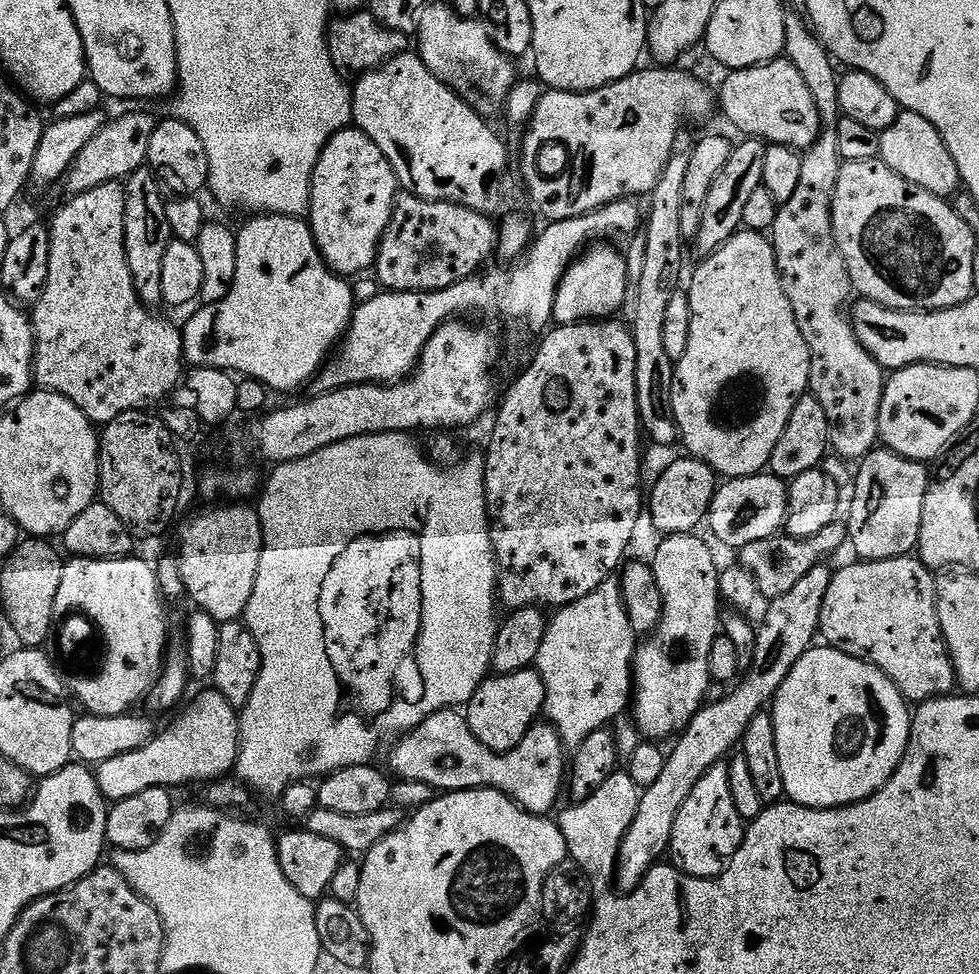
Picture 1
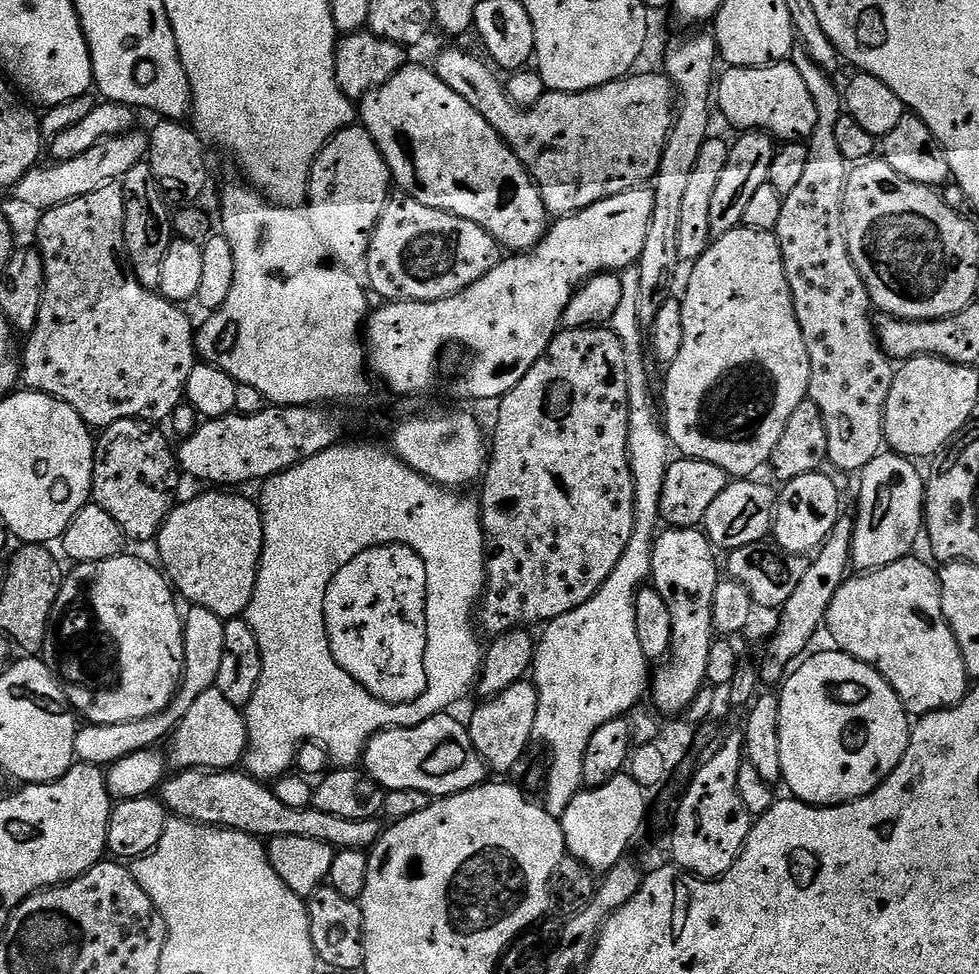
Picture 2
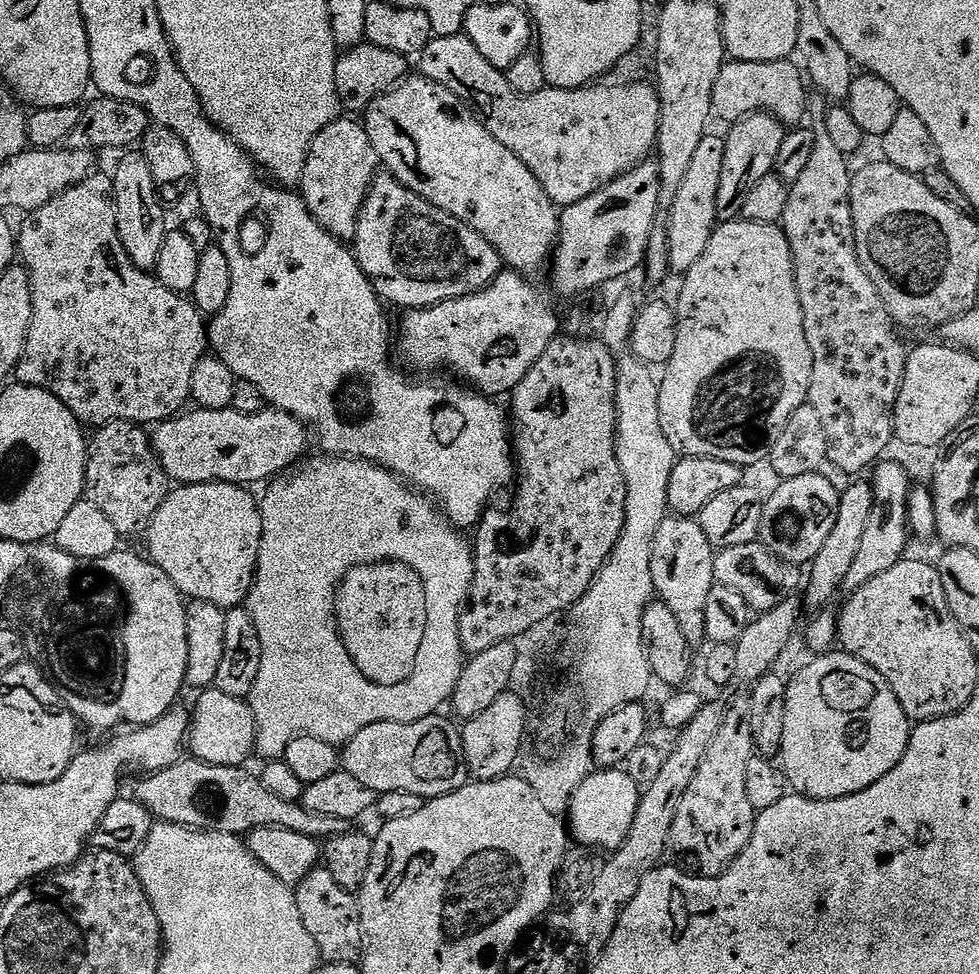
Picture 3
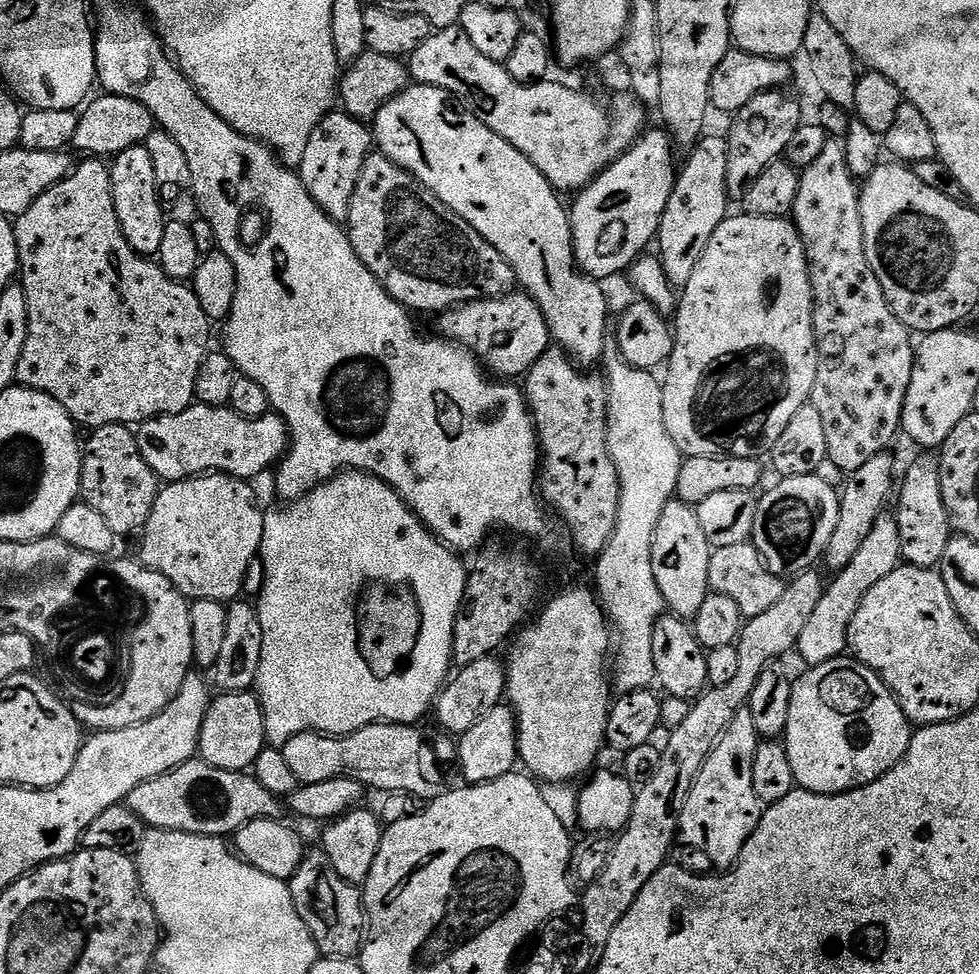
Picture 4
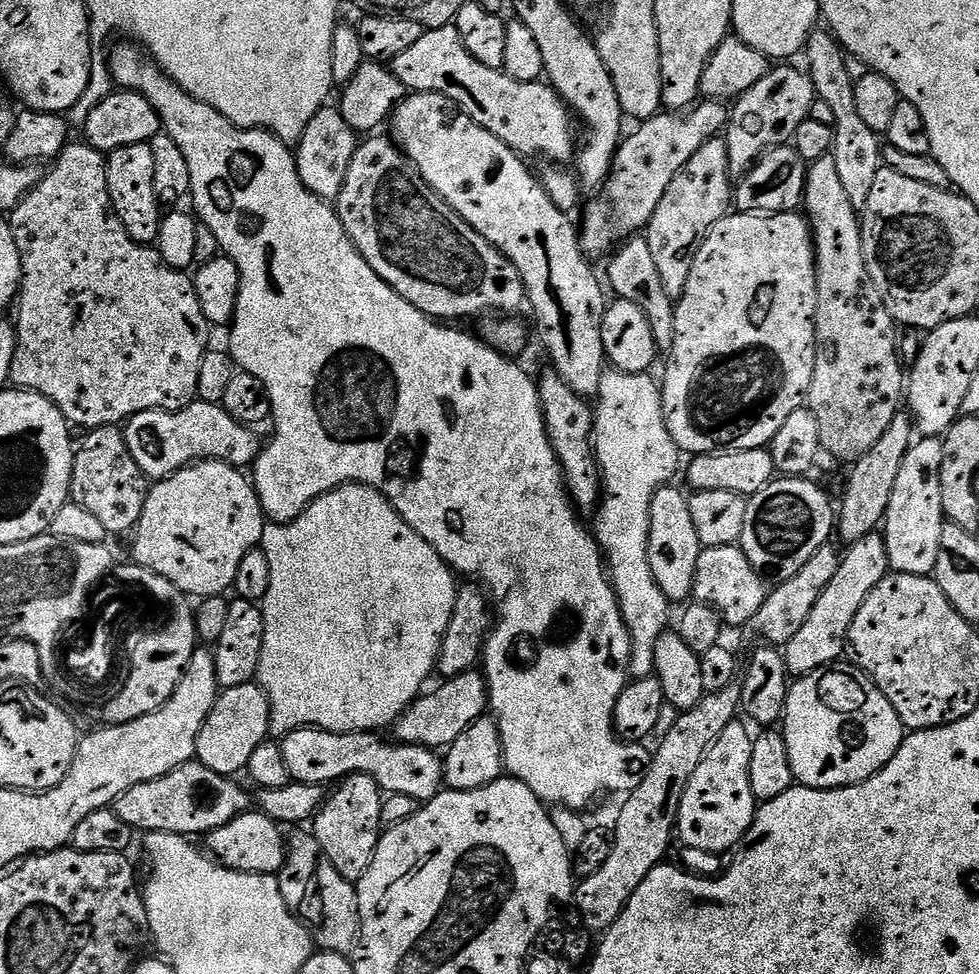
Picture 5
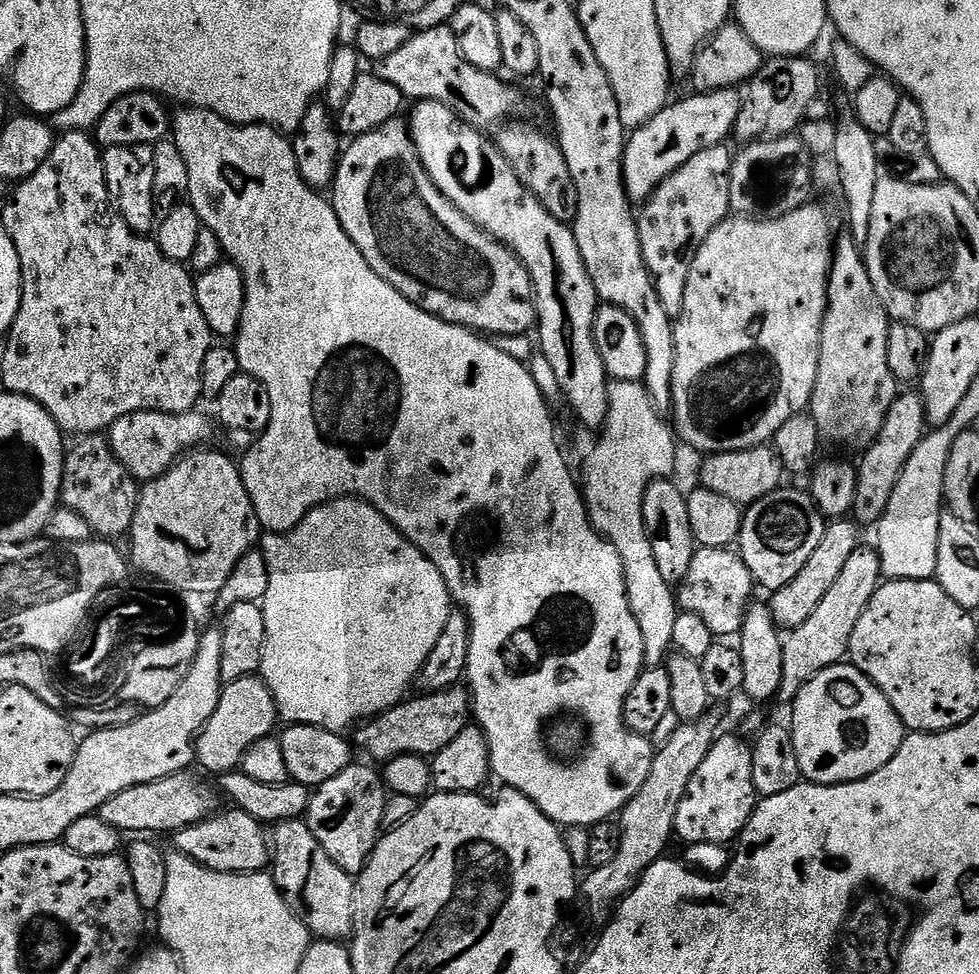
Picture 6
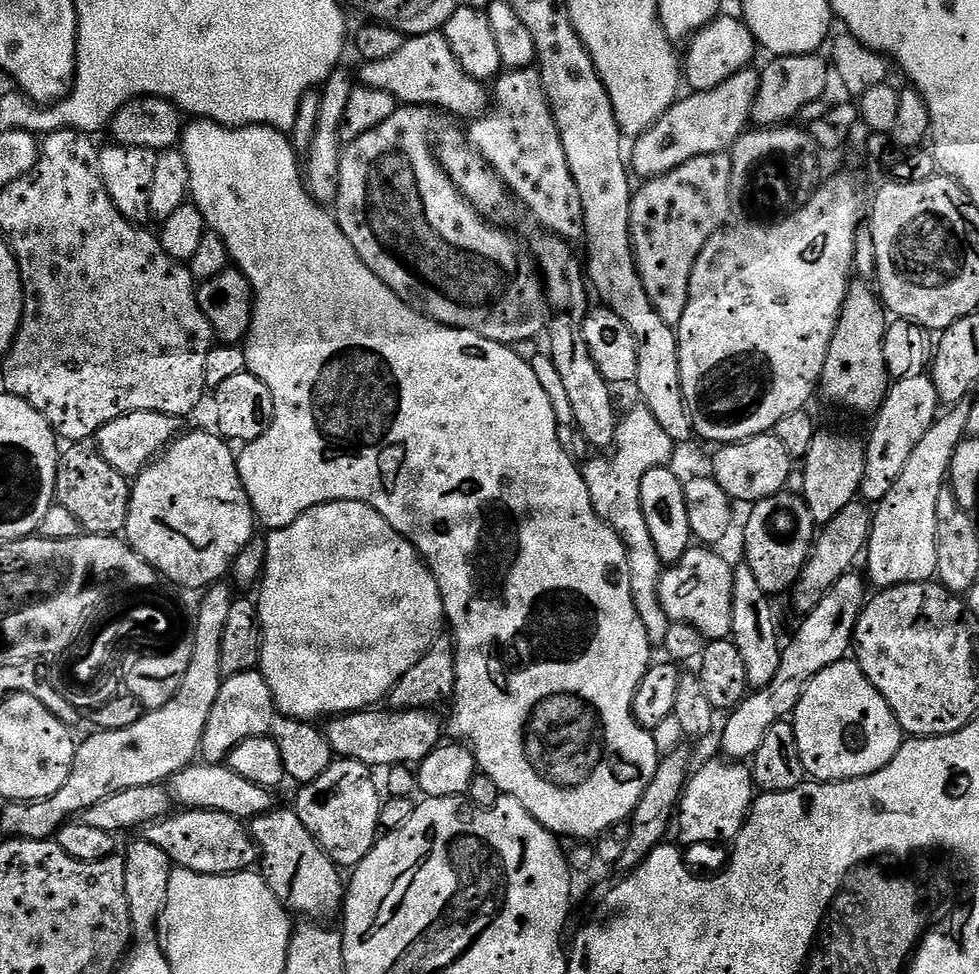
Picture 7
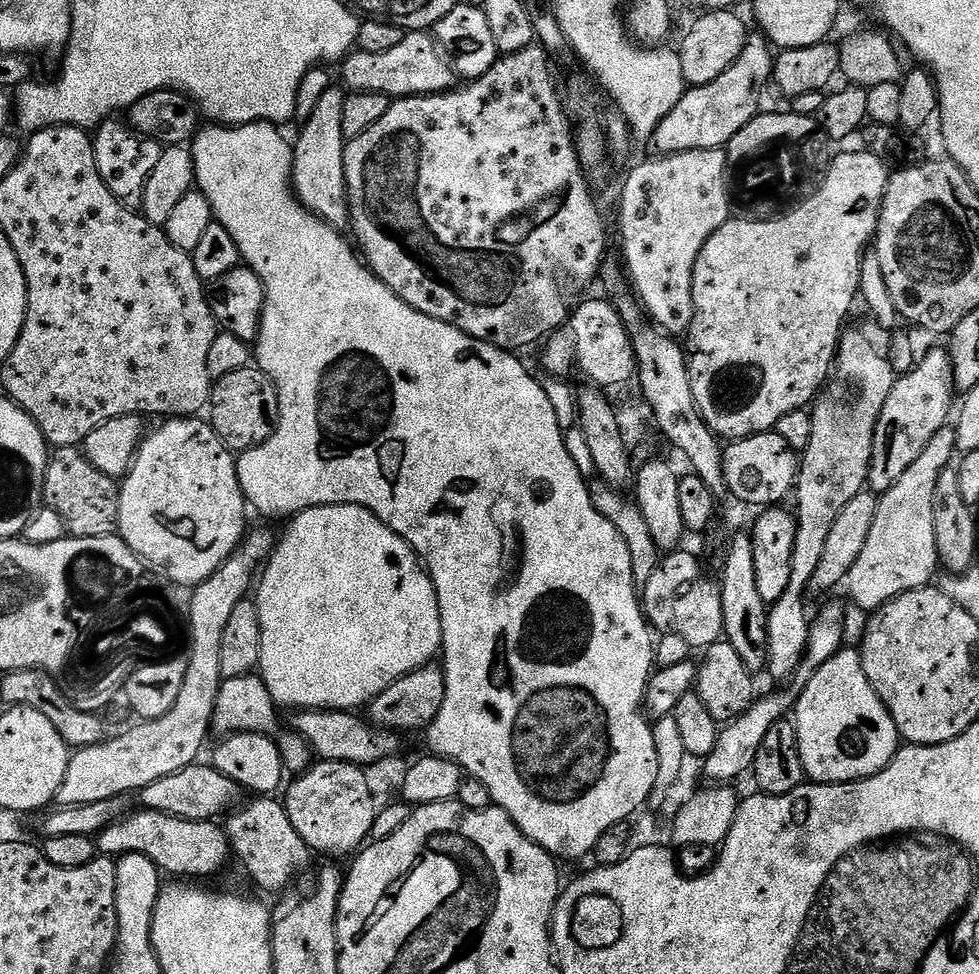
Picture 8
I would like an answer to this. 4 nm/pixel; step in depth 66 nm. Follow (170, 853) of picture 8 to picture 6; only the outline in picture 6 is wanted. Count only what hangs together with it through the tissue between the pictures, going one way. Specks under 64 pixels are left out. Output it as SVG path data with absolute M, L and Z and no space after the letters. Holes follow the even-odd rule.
M221 810L201 824L186 826L175 833L175 851L215 872L263 872L270 864L270 836L265 825L259 824L250 814L239 810Z

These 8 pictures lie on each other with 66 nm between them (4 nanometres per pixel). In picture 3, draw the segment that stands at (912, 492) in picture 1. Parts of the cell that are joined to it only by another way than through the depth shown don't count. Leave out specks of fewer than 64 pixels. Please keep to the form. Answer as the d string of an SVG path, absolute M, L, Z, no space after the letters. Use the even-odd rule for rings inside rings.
M884 458L875 465L874 473L870 477L872 493L874 494L874 510L870 510L870 519L866 522L866 530L854 558L850 565L850 574L846 574L846 582L843 586L845 593L857 592L870 578L878 578L878 574L886 574L890 566L894 566L899 560L905 559L910 541L908 530L908 495L914 487L913 481L908 481L908 472L900 464Z

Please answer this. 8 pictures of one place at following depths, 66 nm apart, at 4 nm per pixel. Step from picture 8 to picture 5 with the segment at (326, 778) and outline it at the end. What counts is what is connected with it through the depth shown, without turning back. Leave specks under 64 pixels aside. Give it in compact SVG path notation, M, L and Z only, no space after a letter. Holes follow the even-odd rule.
M351 775L327 793L324 805L311 821L310 831L316 837L318 846L322 846L326 858L334 862L334 870L338 870L338 874L342 874L344 880L359 882L366 874L366 870L370 870L370 862L374 862L374 854L378 850L378 842L382 835L380 819L383 805L384 796L378 782L373 777Z

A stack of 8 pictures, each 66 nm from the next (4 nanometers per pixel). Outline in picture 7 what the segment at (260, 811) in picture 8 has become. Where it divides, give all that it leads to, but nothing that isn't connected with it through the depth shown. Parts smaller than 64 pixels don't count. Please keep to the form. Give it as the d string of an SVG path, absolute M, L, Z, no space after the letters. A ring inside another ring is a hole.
M273 807L271 812L251 821L250 831L259 852L258 868L264 881L289 913L312 922L324 922L327 916L341 911L346 891L346 880L341 869L318 846L318 842L302 826L302 818L291 807Z

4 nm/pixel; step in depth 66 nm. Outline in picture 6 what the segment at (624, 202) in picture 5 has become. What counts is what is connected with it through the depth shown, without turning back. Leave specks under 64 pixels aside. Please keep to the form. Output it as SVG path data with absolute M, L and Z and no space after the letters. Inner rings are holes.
M719 88L716 92L691 95L685 100L678 101L677 104L676 101L669 103L667 108L654 114L654 118L650 118L650 122L635 129L627 137L624 146L624 189L628 191L629 200L633 202L647 200L667 176L674 174L674 170L678 170L686 162L690 162L690 158L694 158L694 154L698 154L700 150L712 148L715 144L724 144L727 136L733 135L742 99L741 93L736 88Z

